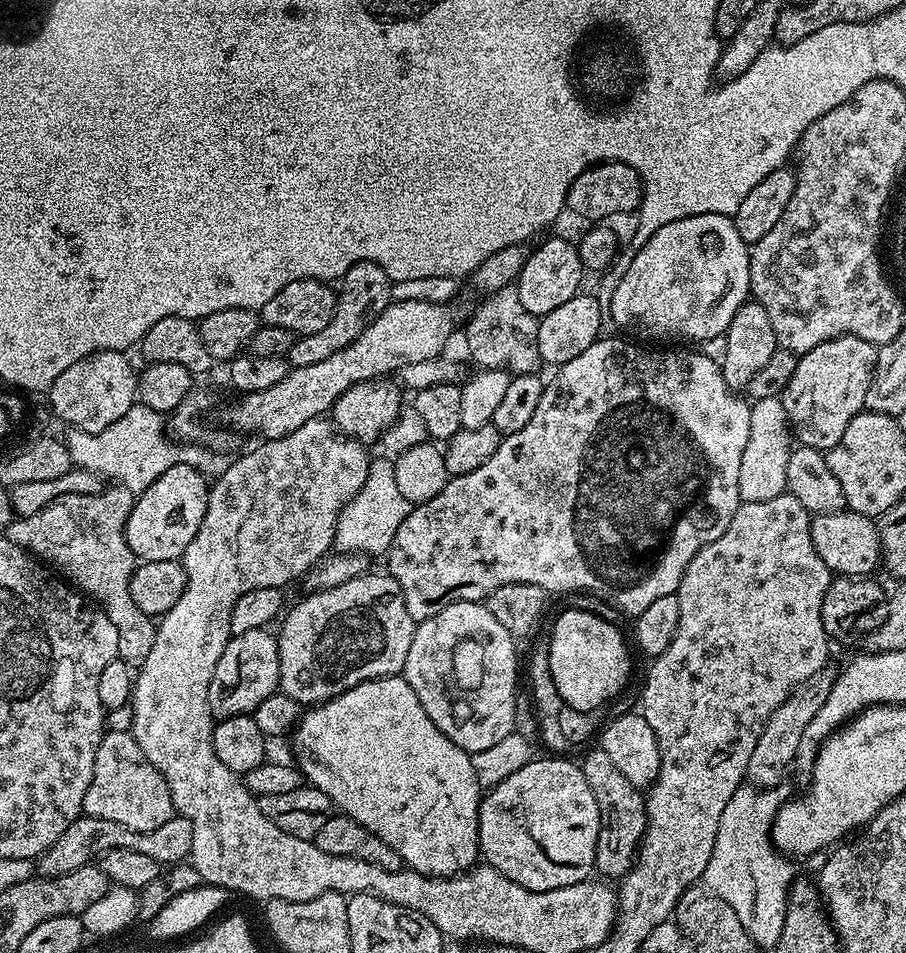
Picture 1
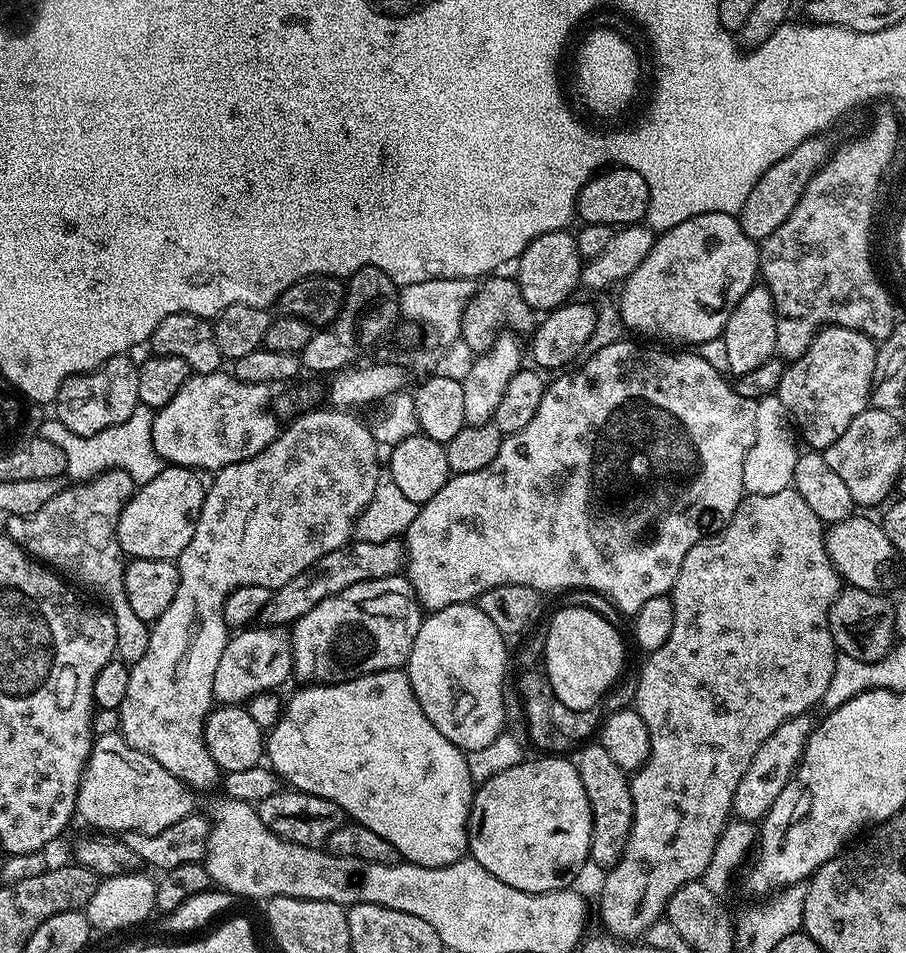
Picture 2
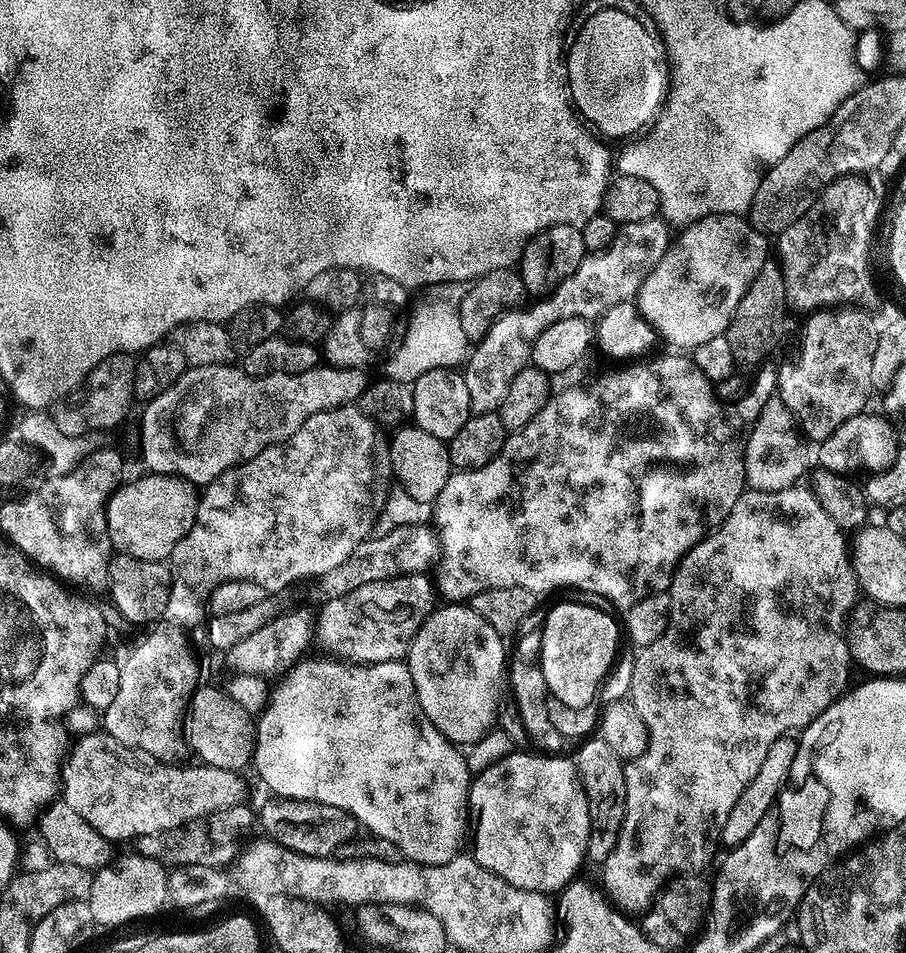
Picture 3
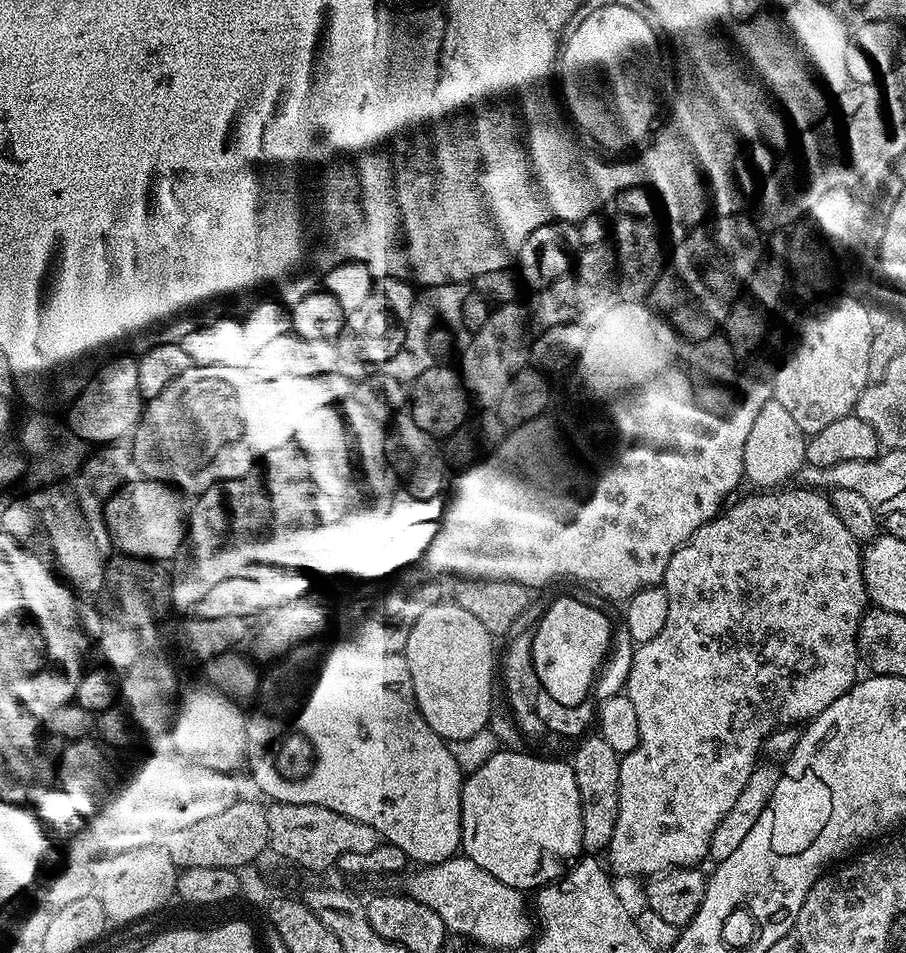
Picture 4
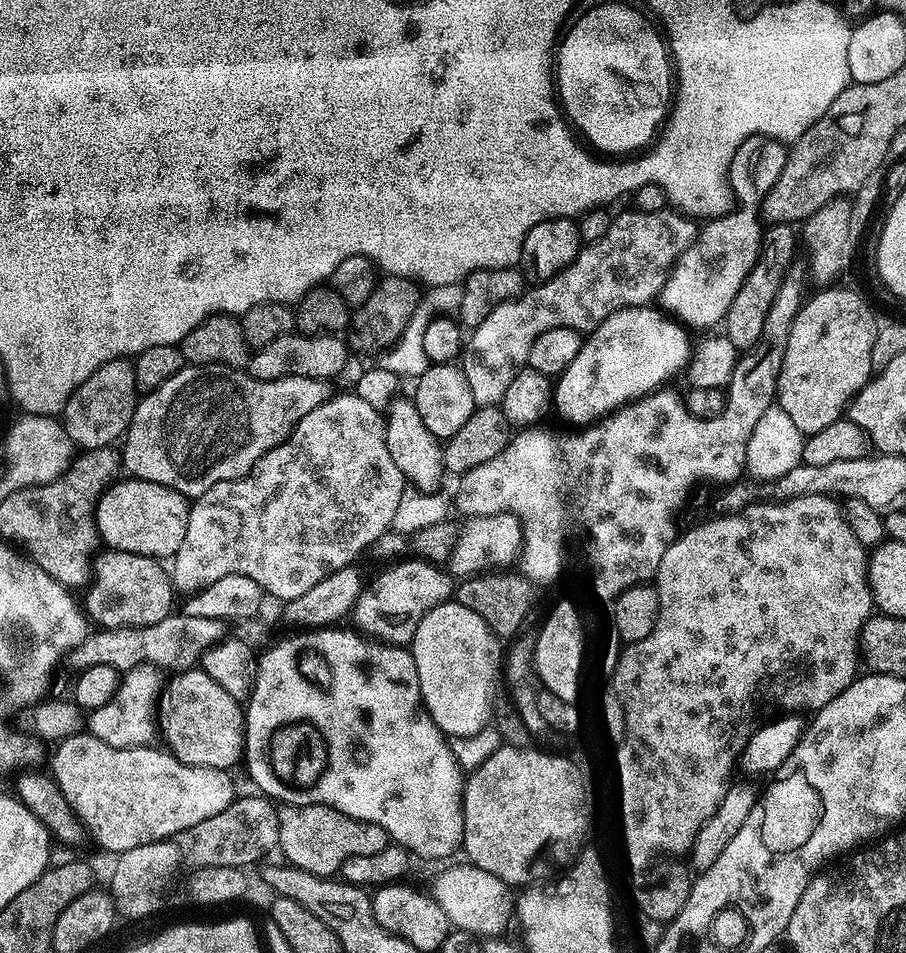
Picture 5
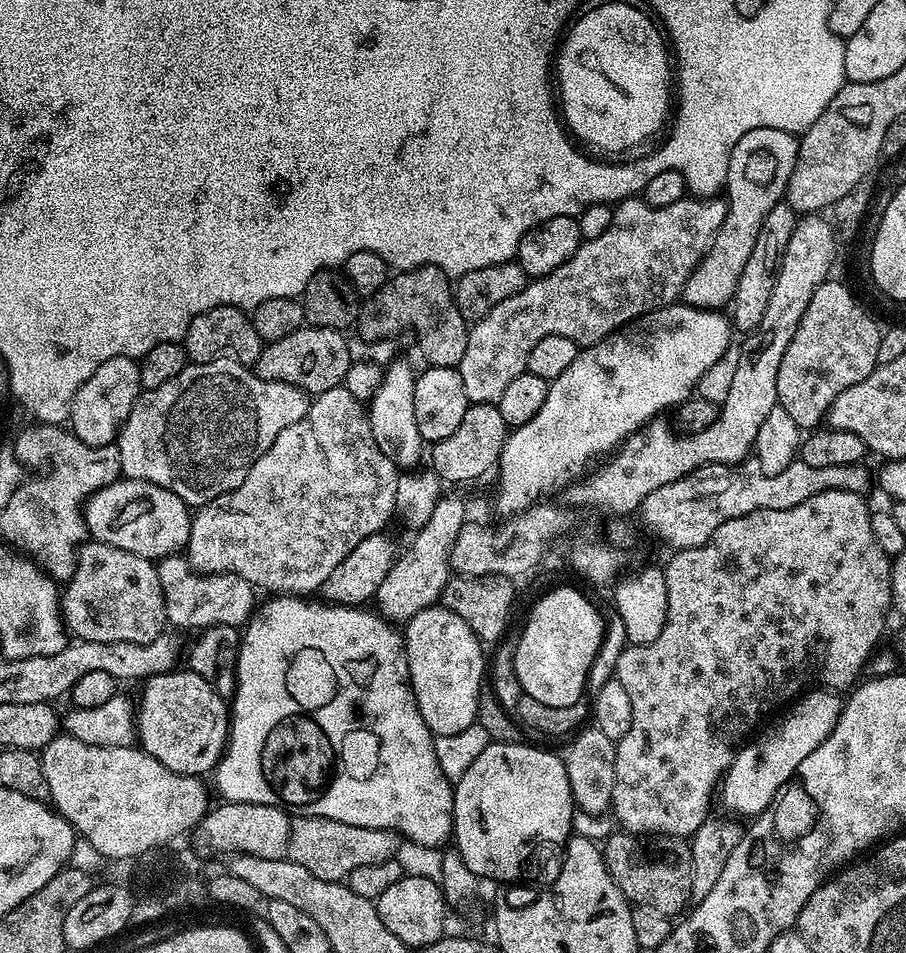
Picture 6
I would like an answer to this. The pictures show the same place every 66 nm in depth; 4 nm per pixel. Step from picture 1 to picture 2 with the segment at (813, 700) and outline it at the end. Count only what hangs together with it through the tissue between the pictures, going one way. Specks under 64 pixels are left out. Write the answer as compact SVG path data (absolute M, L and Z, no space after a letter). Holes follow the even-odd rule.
M805 714L782 722L782 726L778 726L778 730L774 730L774 734L770 734L770 738L762 742L762 746L758 746L754 762L746 766L746 774L742 774L738 790L734 790L731 811L733 817L749 822L763 821L764 815L770 810L770 806L774 806L778 794L782 794L788 779L796 770L796 765L800 763L800 755L804 753L808 735L814 727L812 718L811 715Z

